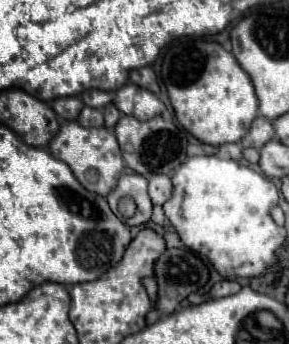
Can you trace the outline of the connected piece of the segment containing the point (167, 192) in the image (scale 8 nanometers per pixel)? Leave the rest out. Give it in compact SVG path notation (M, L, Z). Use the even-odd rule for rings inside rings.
M153 175L149 179L149 197L153 205L163 205L171 197L171 179L167 175Z

